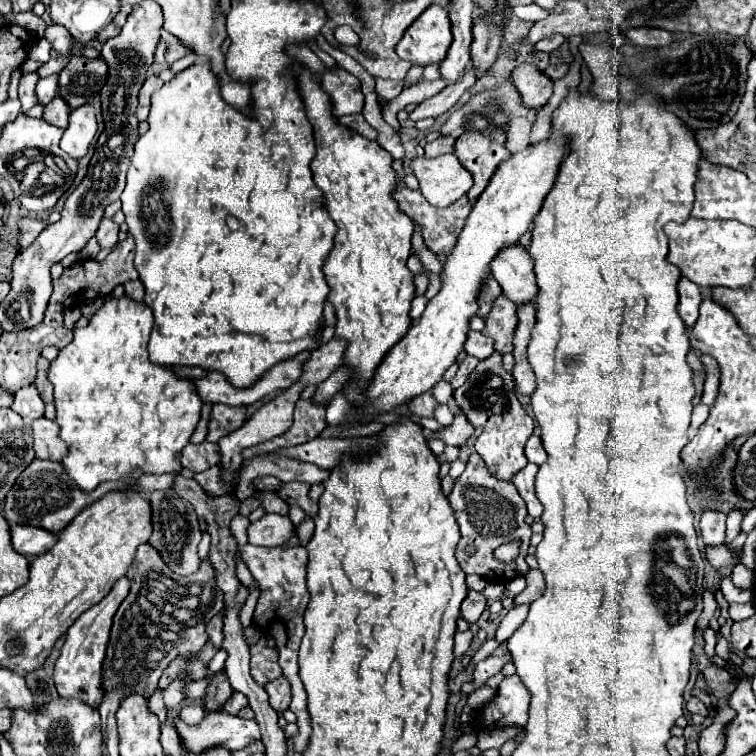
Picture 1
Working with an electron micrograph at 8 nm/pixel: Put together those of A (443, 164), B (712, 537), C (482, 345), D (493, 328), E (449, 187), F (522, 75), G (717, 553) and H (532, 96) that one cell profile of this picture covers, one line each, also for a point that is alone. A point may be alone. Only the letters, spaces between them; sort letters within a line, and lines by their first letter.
A E
B
C
D
F H
G

